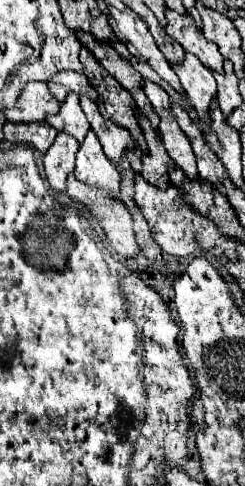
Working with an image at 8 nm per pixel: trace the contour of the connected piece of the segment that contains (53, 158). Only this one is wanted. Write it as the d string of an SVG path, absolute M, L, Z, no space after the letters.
M59 132L55 142L51 144L51 148L45 152L45 156L43 156L45 176L47 176L47 180L55 192L67 190L65 178L75 168L77 148L79 148L79 142L75 138L71 138L71 134L67 136L67 134Z

